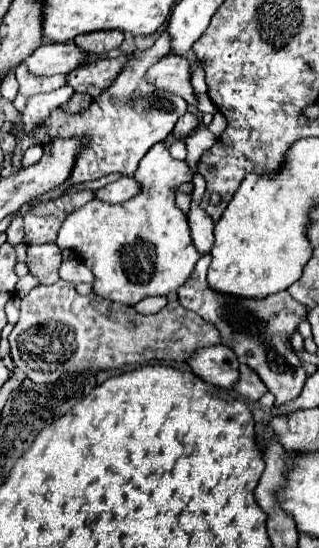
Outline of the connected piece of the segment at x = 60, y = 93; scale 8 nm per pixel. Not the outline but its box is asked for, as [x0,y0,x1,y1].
[21,85,73,135]

